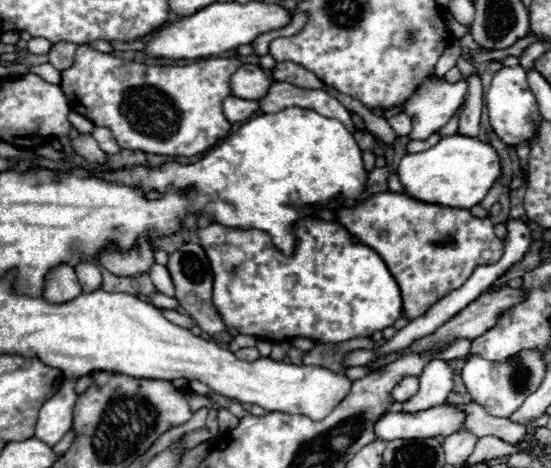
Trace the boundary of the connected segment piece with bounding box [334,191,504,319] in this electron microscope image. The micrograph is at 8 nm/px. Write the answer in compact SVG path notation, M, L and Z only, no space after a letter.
M392 191L374 193L372 197L364 199L362 203L358 203L354 207L344 207L344 205L336 207L334 215L336 215L336 221L342 227L346 227L360 243L372 247L384 259L386 267L390 269L392 277L396 279L396 283L400 287L402 311L404 311L406 319L416 319L416 317L424 315L444 295L462 287L478 265L496 263L504 253L504 241L494 235L494 225L488 217L478 219L466 209L448 209L448 215L452 217L452 225L448 229L444 229L444 225L440 223L440 219L442 219L440 205L420 203L404 193L392 193Z

